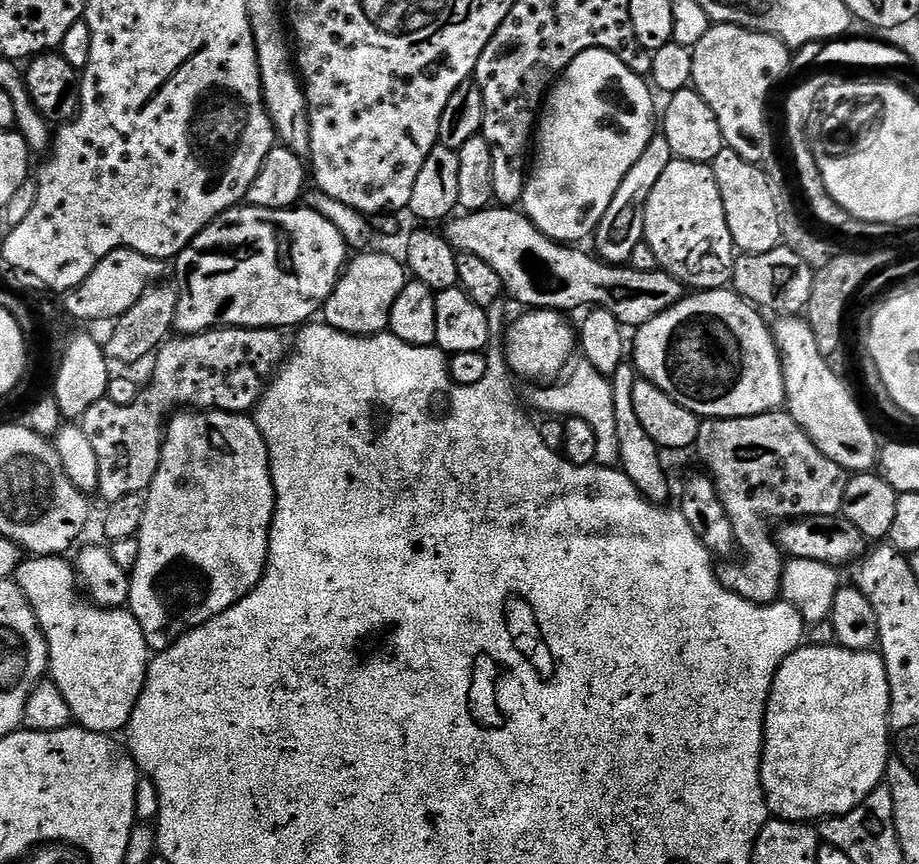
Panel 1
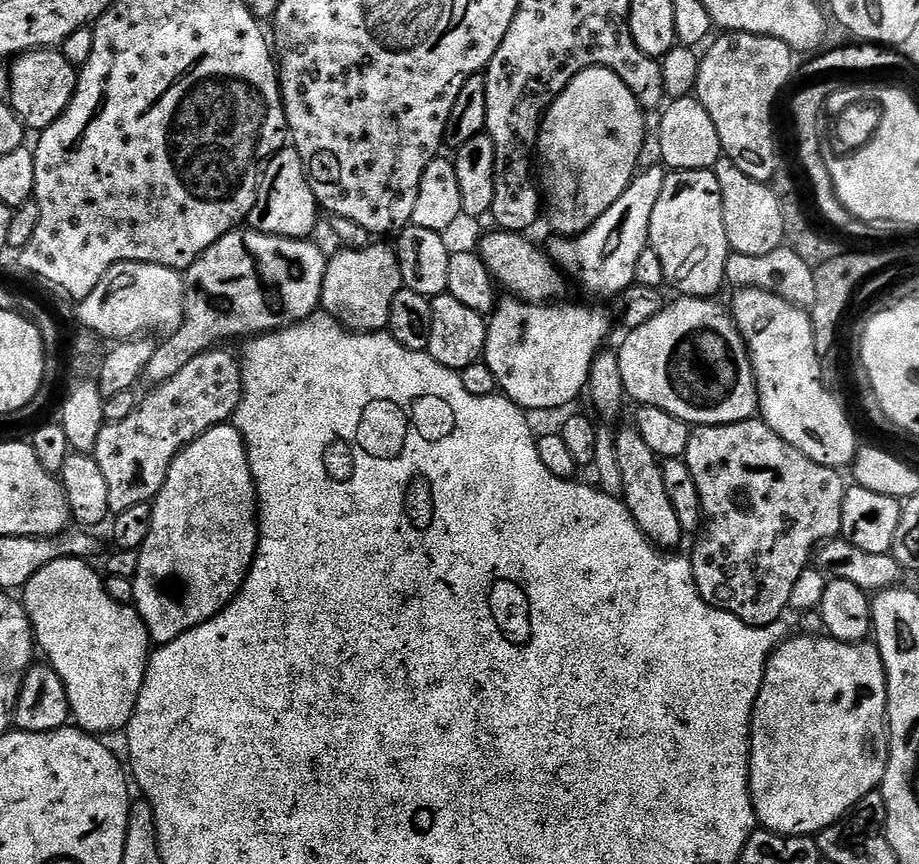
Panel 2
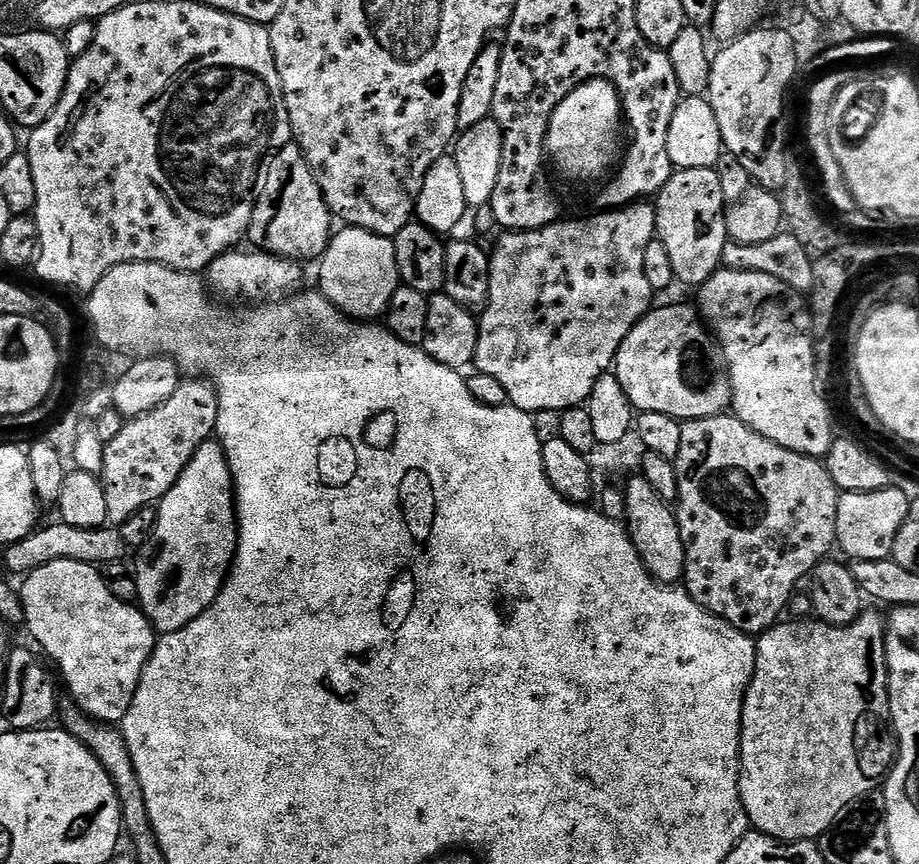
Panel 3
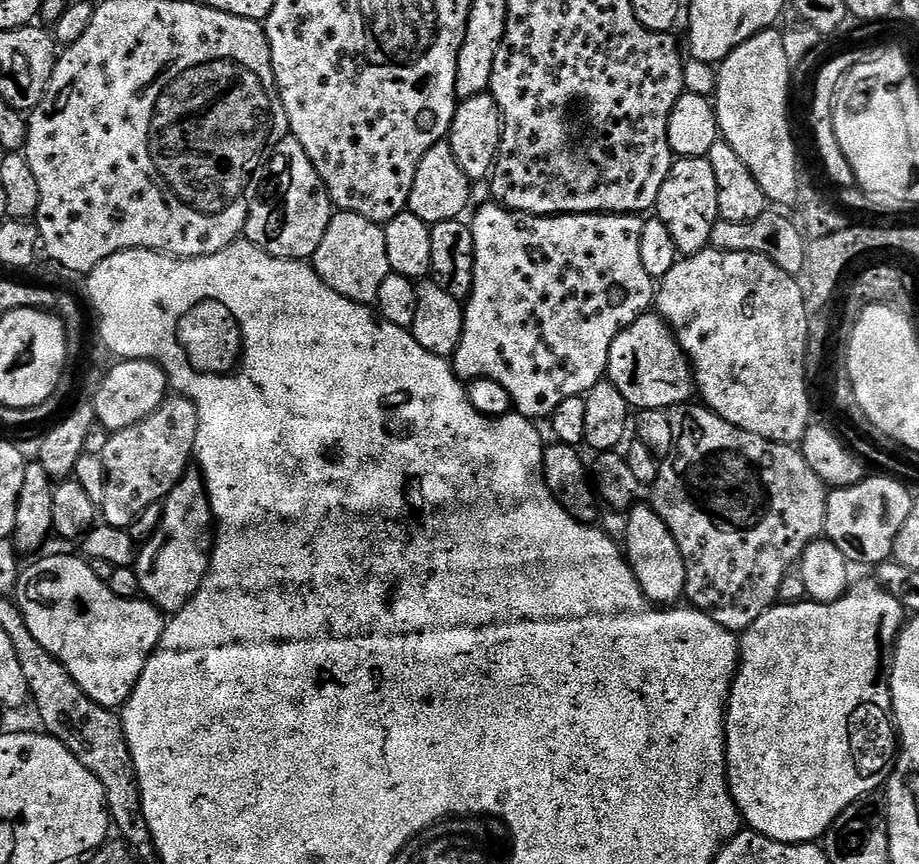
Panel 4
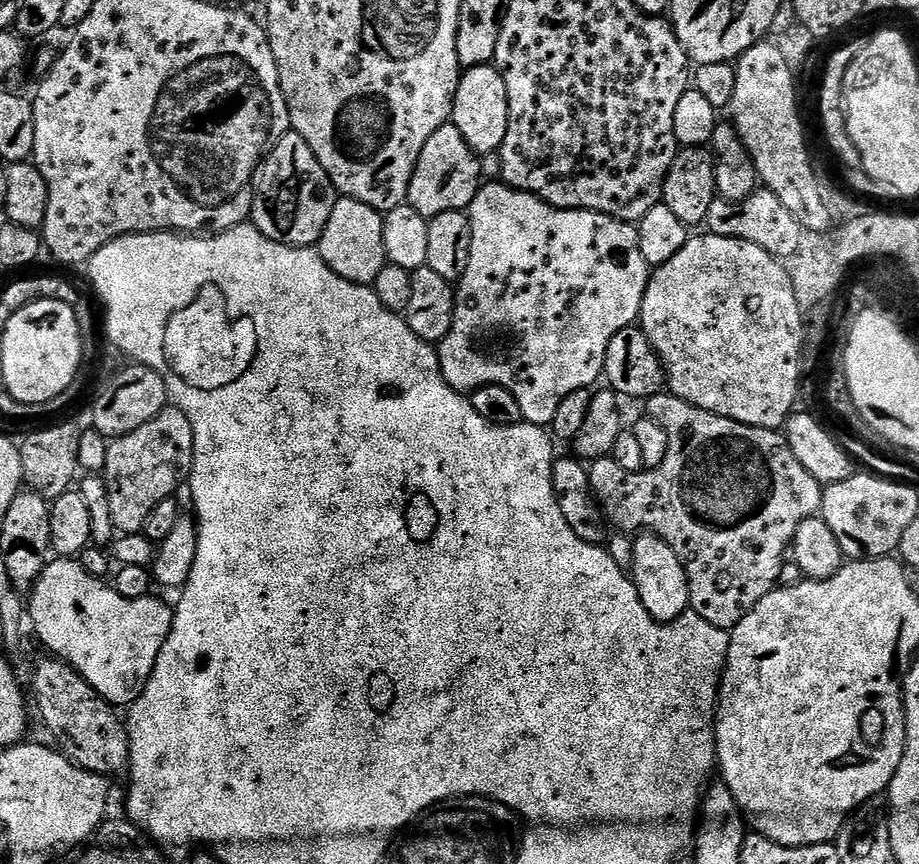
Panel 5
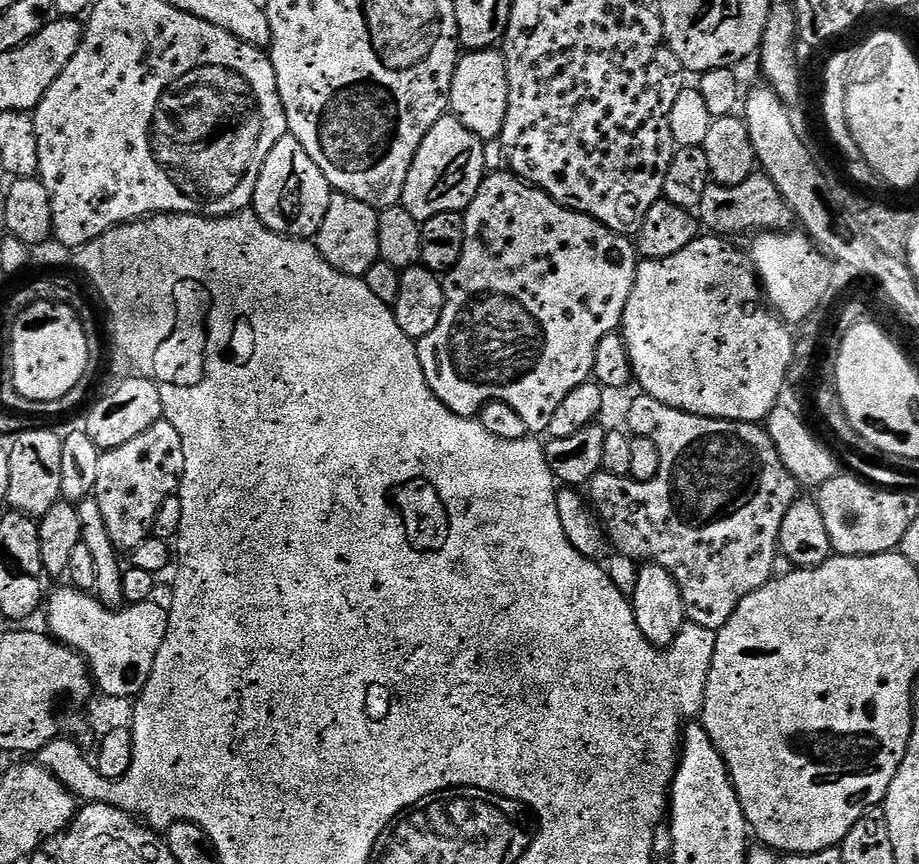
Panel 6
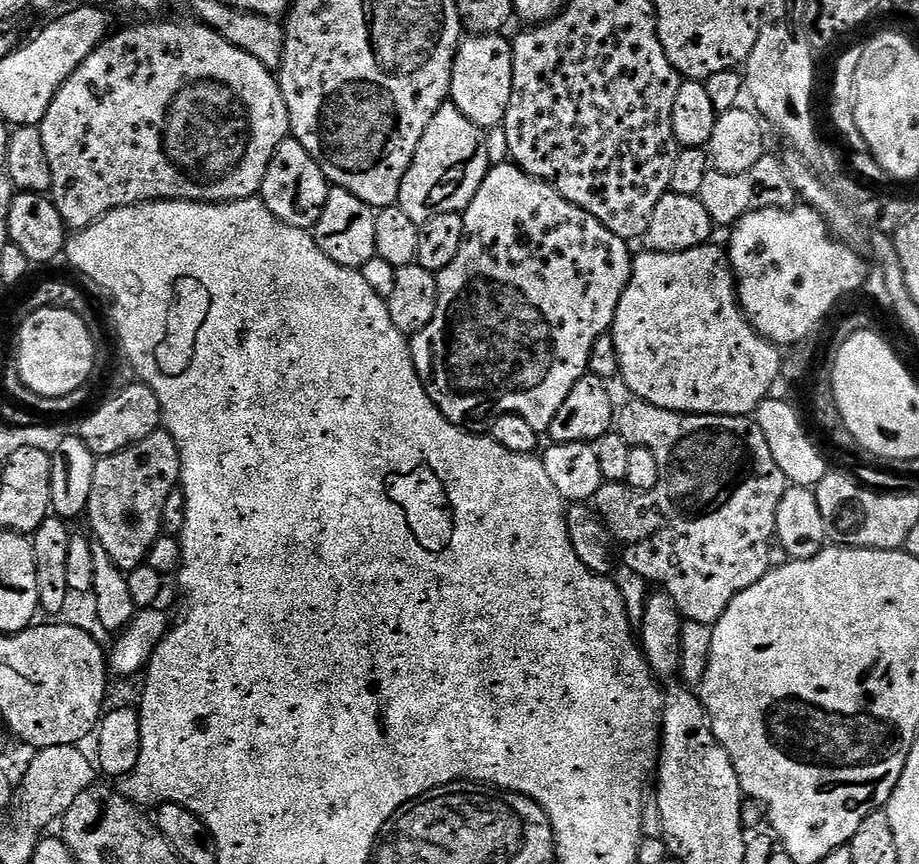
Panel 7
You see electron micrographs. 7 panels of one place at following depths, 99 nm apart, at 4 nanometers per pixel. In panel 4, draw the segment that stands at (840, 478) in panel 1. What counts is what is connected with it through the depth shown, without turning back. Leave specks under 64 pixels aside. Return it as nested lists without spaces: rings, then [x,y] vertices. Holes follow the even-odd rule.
[[[689,402],[679,404],[673,408],[667,409],[670,418],[670,430],[674,430],[674,446],[669,456],[663,457],[660,466],[660,476],[650,486],[650,503],[652,509],[670,526],[670,534],[674,534],[674,542],[678,542],[678,550],[682,550],[682,558],[686,566],[686,600],[691,607],[699,612],[704,612],[718,626],[737,634],[743,634],[766,610],[770,610],[773,604],[781,599],[780,587],[784,584],[784,579],[788,576],[788,571],[795,569],[800,562],[800,555],[810,546],[810,542],[821,539],[824,536],[824,523],[826,522],[826,502],[828,501],[829,489],[810,470],[810,462],[806,462],[804,453],[799,447],[791,444],[779,444],[766,438],[758,438],[758,434],[750,434],[738,426],[723,420],[717,412],[712,412],[703,403]]]

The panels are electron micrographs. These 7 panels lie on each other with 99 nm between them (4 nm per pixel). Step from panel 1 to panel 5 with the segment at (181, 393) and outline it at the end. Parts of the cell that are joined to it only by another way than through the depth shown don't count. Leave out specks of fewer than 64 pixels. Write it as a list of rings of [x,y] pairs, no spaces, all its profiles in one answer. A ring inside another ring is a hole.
[[[165,406],[146,426],[138,426],[138,430],[117,436],[109,443],[102,475],[110,498],[110,518],[117,533],[143,533],[150,510],[154,510],[158,502],[175,497],[176,487],[185,483],[192,470],[193,454],[190,420],[182,410],[171,406]]]

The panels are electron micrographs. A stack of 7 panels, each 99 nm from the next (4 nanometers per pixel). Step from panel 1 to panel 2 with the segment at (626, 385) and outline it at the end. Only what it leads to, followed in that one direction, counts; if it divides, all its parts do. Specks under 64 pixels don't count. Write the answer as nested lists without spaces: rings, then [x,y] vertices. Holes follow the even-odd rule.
[[[628,426],[620,433],[617,431],[614,437],[618,465],[622,474],[621,493],[624,504],[653,541],[664,546],[678,543],[685,525],[682,523],[681,516],[674,510],[674,502],[670,502],[670,494],[666,494],[661,457],[656,456],[654,450],[650,450],[650,446],[646,446],[642,434],[638,434],[634,426]]]

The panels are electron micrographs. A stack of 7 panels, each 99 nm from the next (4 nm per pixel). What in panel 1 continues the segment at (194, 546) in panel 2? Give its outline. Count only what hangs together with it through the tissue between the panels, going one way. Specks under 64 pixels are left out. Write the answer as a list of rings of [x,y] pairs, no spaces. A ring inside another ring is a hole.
[[[184,410],[169,419],[164,434],[160,465],[154,474],[152,485],[148,487],[146,493],[146,518],[142,518],[142,530],[138,537],[140,541],[138,562],[130,573],[132,585],[128,591],[127,602],[127,607],[138,618],[138,622],[142,626],[142,634],[153,653],[159,654],[166,651],[180,637],[185,636],[190,629],[202,626],[213,620],[218,614],[230,610],[230,606],[234,606],[242,598],[246,598],[246,594],[250,594],[256,589],[268,565],[268,543],[270,542],[270,530],[275,513],[276,491],[272,481],[268,447],[251,415],[239,412]]]

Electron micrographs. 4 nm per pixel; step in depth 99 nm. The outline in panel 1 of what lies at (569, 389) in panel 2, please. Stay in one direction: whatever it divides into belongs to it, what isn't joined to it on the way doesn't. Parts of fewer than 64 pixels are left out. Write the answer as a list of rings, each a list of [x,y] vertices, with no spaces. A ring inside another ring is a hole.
[[[528,310],[508,328],[508,337],[504,340],[502,351],[508,362],[509,373],[513,377],[521,376],[524,380],[540,380],[536,382],[556,382],[561,379],[560,371],[569,367],[568,359],[578,348],[578,336],[567,324],[565,317],[559,312],[547,310]]]

